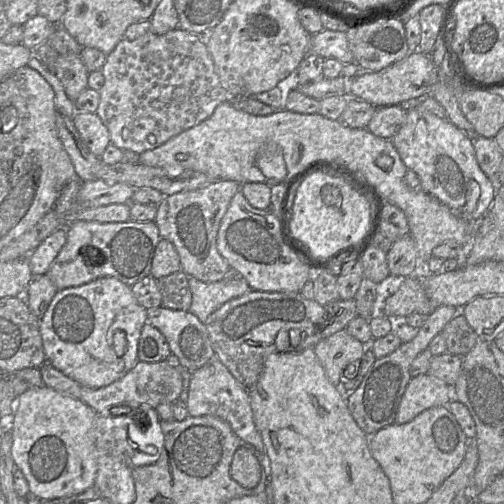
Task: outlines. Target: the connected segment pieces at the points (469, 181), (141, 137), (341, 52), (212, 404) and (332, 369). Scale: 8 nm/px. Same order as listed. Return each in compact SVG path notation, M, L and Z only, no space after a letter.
M409 108L406 121L391 140L406 167L419 176L423 191L469 222L479 222L488 212L498 184L481 170L472 139L448 119Z
M180 27L162 35L149 30L134 40L123 38L106 56L101 71L104 84L96 113L110 133L111 144L138 154L159 147L207 119L222 102L232 101L215 71L204 38Z
M324 29L310 39L310 52L324 59L335 58L343 64L353 62L346 32Z
M217 356L192 372L187 409L188 414L193 417L211 415L226 421L238 437L253 445L258 451L266 452L261 434L254 422L249 390L233 376Z
M342 329L319 341L314 351L328 379L339 386L344 381L344 368L352 361L361 360L366 345L351 336L346 329Z

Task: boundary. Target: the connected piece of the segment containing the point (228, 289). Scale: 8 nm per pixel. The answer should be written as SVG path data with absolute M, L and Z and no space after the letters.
M231 267L224 277L216 282L202 282L192 276L188 277L192 293L189 311L205 324L209 315L225 302L251 290L243 275Z

